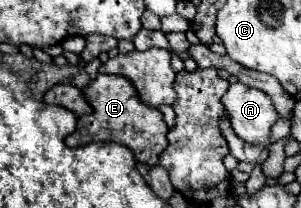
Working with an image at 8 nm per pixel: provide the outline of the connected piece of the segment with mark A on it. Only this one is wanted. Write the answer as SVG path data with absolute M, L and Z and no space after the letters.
M236 82L222 96L222 104L226 106L234 132L244 142L270 144L270 128L278 120L278 112L266 92Z

